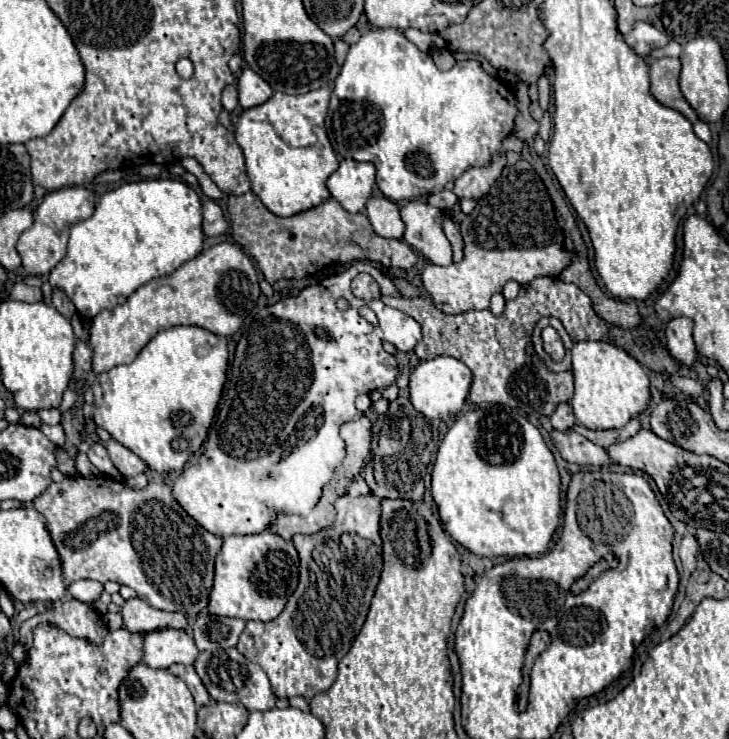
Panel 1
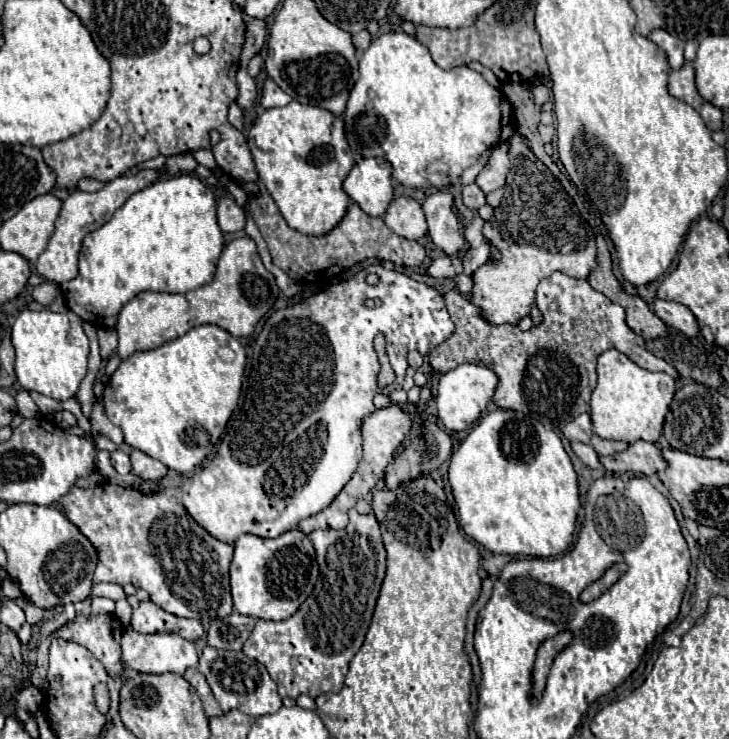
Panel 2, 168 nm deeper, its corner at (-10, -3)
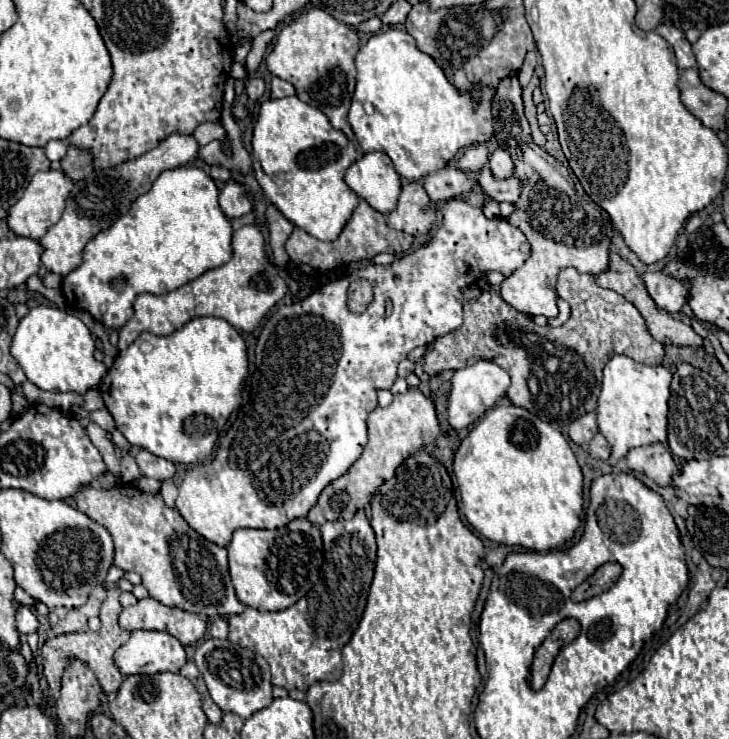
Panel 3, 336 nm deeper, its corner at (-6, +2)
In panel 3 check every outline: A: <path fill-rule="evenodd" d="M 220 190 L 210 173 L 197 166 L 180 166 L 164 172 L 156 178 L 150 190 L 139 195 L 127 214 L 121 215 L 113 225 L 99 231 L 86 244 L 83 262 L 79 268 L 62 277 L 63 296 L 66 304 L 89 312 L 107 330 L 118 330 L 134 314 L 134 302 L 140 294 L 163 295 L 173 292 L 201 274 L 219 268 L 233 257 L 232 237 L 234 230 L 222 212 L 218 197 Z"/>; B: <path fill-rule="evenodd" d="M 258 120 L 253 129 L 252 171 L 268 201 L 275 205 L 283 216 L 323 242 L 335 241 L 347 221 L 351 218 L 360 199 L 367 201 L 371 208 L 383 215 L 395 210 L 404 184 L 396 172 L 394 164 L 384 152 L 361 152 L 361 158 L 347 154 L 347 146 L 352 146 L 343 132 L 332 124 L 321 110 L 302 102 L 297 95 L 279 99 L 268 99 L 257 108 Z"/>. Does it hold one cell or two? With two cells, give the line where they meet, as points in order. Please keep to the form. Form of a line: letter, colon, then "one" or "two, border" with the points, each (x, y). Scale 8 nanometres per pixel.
A: one
B: two, border (355, 158), (346, 169), (343, 178), (344, 182), (360, 198)

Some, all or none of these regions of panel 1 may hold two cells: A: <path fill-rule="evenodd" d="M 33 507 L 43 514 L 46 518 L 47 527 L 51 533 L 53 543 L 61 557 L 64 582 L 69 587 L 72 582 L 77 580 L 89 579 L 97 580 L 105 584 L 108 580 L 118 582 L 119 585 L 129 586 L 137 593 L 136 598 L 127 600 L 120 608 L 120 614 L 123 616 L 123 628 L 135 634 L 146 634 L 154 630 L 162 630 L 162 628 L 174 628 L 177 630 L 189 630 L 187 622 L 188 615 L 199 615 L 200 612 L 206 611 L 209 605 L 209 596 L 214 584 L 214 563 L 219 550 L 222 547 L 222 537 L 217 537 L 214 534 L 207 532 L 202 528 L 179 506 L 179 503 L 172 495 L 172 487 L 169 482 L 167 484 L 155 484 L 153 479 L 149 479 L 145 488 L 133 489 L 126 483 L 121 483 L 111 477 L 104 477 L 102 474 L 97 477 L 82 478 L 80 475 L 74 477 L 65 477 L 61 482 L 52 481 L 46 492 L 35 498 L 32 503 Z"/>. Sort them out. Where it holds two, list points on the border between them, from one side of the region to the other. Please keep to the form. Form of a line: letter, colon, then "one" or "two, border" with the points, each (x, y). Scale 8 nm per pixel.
A: two, border (137, 597), (158, 609), (181, 611), (186, 616)

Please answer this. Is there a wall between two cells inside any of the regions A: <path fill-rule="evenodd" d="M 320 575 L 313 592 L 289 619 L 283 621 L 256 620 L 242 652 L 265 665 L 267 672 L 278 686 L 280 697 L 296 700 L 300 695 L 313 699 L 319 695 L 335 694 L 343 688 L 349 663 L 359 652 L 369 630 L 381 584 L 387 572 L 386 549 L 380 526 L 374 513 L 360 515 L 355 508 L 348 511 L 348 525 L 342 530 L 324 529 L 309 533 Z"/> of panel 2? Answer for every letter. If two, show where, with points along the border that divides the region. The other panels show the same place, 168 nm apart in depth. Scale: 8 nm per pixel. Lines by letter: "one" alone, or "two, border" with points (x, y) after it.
A: one

